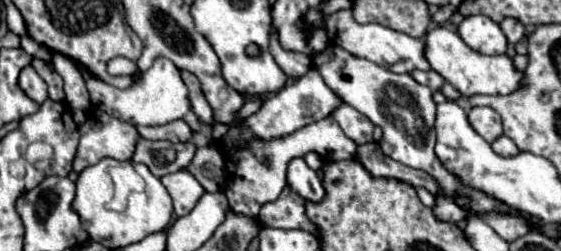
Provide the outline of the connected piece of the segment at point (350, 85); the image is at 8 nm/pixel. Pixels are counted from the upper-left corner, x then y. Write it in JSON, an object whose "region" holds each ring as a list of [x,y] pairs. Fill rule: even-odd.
{"region":[[[329,45],[325,51],[313,55],[313,69],[323,77],[325,85],[337,93],[345,103],[349,103],[351,107],[355,107],[359,113],[363,113],[373,125],[381,127],[383,129],[383,137],[379,141],[383,153],[387,157],[393,157],[395,161],[403,163],[403,165],[409,165],[413,169],[423,169],[427,171],[429,175],[433,175],[437,181],[441,181],[441,189],[445,189],[445,193],[441,193],[441,197],[435,197],[435,207],[433,207],[433,213],[437,219],[441,221],[453,221],[453,223],[461,223],[463,219],[469,217],[469,213],[465,213],[465,209],[457,209],[457,205],[453,205],[453,201],[449,201],[449,193],[457,193],[457,189],[461,189],[461,193],[469,193],[469,197],[473,197],[473,209],[481,209],[481,213],[491,213],[491,211],[503,211],[503,213],[515,213],[513,209],[509,209],[507,205],[501,205],[497,203],[495,199],[487,197],[485,193],[477,191],[477,189],[469,189],[467,185],[463,185],[461,181],[457,181],[457,177],[453,177],[453,173],[449,173],[435,157],[433,153],[433,145],[435,145],[435,101],[433,101],[433,91],[425,85],[419,85],[409,73],[393,73],[385,67],[379,67],[367,59],[361,59],[361,57],[353,57],[351,53],[347,53],[345,49],[341,47],[335,47],[335,45]],[[391,91],[399,91],[399,95],[403,95],[403,99],[407,99],[409,103],[401,103],[401,99],[397,97],[389,97]]]}

